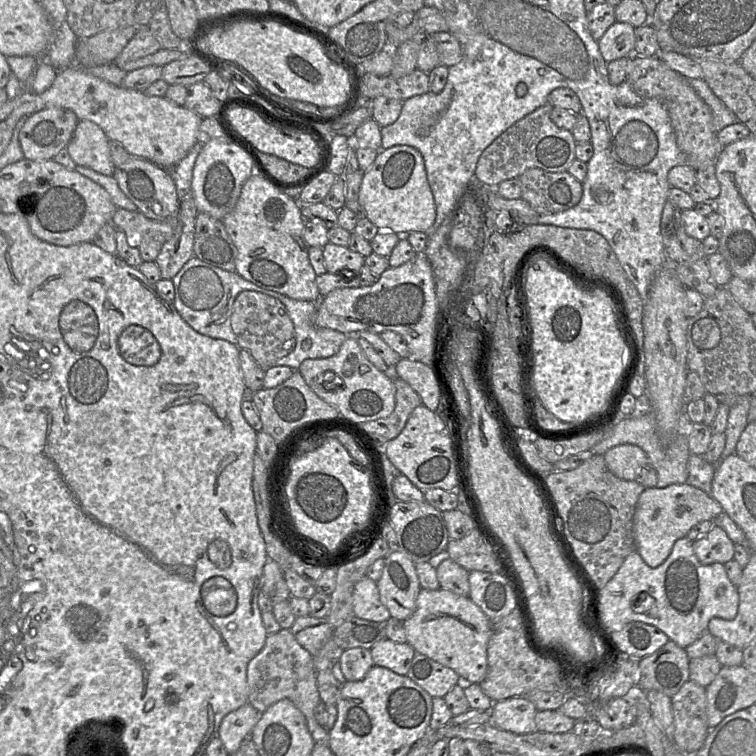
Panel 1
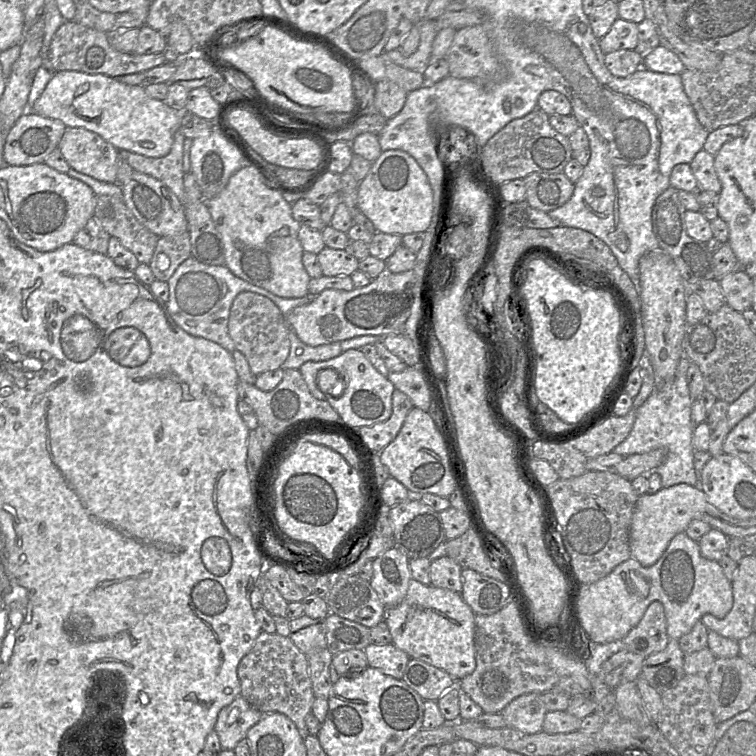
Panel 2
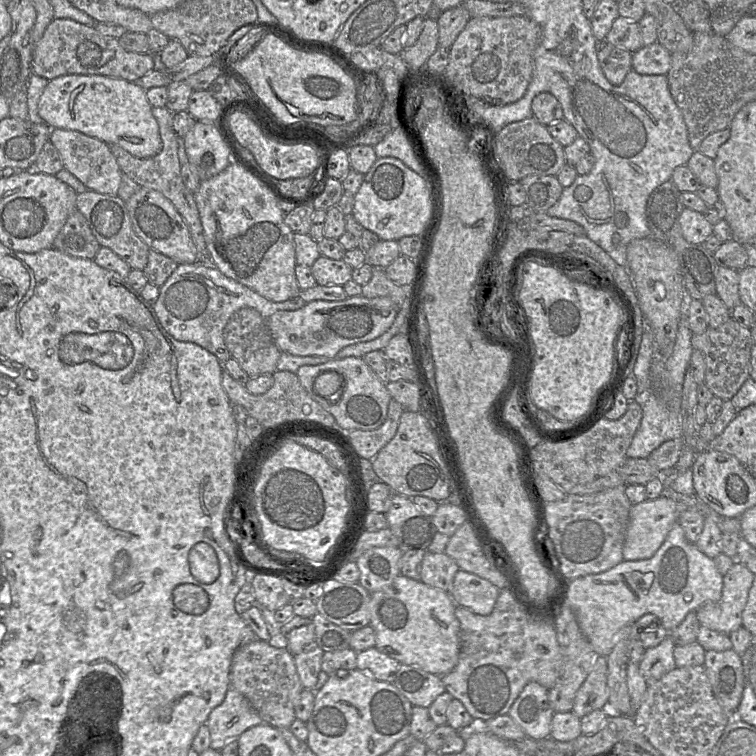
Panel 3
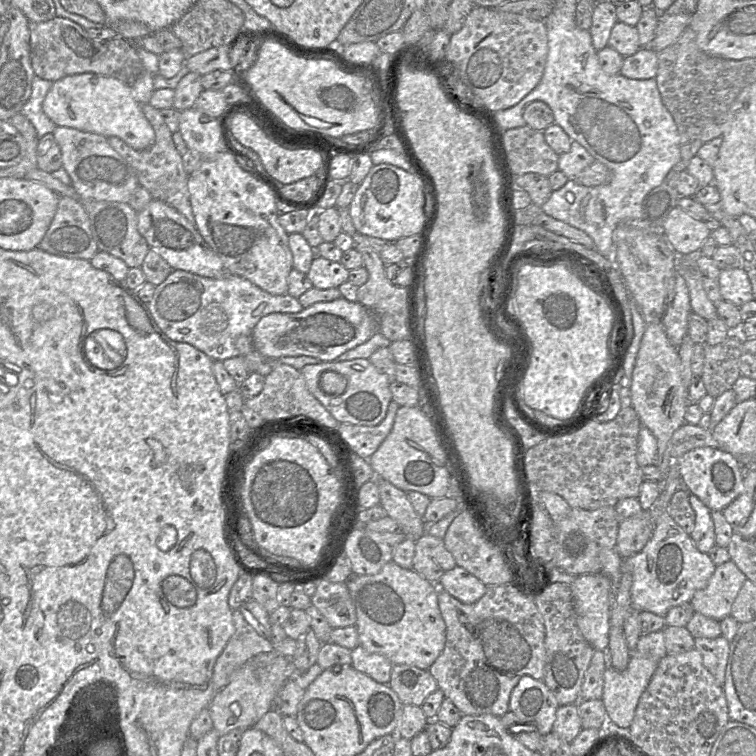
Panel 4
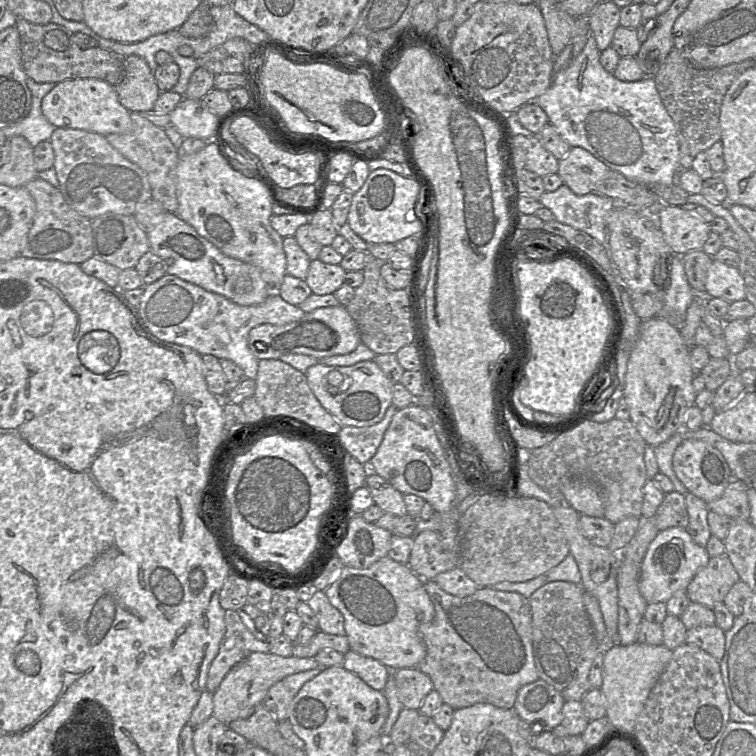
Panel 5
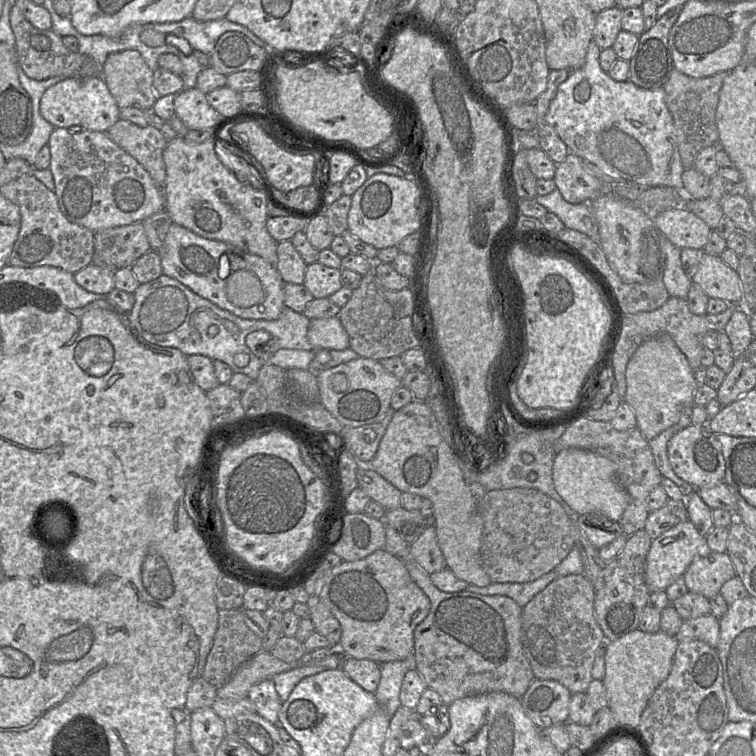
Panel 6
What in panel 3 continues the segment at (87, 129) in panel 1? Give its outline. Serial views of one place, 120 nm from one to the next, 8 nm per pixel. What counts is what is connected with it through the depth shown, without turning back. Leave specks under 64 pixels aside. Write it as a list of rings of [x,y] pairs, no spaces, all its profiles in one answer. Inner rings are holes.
[[[60,128],[52,129],[50,141],[58,150],[64,168],[79,179],[90,191],[107,195],[118,194],[122,171],[107,143],[79,131]]]

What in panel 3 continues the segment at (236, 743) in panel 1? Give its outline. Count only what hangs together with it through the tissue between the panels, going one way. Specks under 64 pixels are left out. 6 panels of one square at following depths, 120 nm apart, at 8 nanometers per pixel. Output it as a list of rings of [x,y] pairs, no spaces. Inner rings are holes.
[[[229,687],[223,702],[215,707],[206,721],[209,727],[210,747],[220,751],[231,739],[263,721],[249,701],[233,687]]]

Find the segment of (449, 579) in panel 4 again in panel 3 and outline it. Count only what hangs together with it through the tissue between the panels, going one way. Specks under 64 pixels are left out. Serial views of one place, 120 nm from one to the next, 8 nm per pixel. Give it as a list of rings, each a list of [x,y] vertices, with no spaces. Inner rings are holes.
[[[459,569],[448,593],[457,606],[465,607],[475,614],[489,615],[500,589],[486,579]]]

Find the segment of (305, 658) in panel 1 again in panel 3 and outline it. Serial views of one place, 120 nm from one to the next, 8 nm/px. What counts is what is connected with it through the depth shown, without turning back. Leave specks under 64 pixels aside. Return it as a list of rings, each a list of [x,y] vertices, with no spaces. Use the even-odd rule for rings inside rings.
[[[262,640],[240,645],[232,658],[230,683],[258,712],[262,723],[290,729],[296,719],[294,707],[304,687],[297,673],[294,656],[287,648],[275,648]]]

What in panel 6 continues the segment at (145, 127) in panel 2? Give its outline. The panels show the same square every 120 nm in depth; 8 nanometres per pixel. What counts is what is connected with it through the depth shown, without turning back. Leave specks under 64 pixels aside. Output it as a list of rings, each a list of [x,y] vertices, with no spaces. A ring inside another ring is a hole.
[[[101,76],[68,78],[48,88],[40,101],[41,115],[55,128],[107,132],[120,120],[120,108]]]

